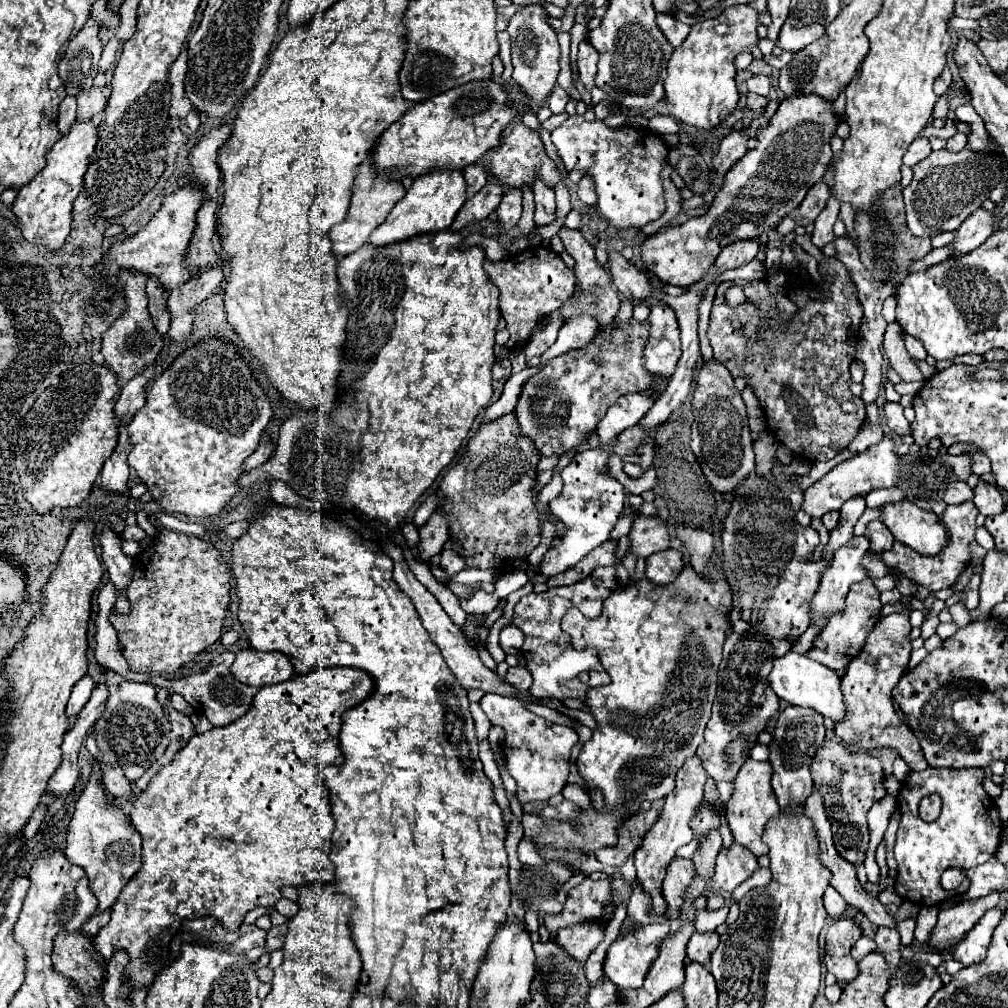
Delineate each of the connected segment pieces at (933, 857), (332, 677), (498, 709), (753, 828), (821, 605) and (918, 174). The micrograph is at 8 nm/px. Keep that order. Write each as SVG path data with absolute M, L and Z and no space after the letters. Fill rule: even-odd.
M931 766L923 772L909 772L907 778L903 780L903 786L897 794L897 806L901 812L901 820L899 820L897 840L895 840L895 860L899 864L899 872L895 878L895 892L903 900L909 900L917 906L935 906L935 904L949 900L955 894L945 892L941 888L941 882L939 882L941 874L951 866L959 866L959 868L979 866L979 864L987 862L997 852L999 842L1001 842L999 832L1001 832L1003 824L999 820L999 812L995 808L995 802L983 790L983 780L985 780L983 768L931 768ZM933 792L941 794L943 810L935 822L925 822L919 818L917 804L925 794L933 794Z
M331 668L327 672L309 672L307 676L293 676L291 680L285 680L283 684L267 686L259 690L259 696L255 696L255 708L243 716L243 720L237 720L231 724L231 728L213 728L205 734L195 734L189 744L175 756L175 760L161 768L161 772L149 782L149 788L145 788L135 800L133 800L133 812L129 814L133 828L141 834L143 850L141 850L141 870L137 876L131 878L131 884L123 888L119 894L119 900L111 908L111 920L103 930L99 930L97 936L93 936L95 950L103 954L105 960L111 960L115 952L123 950L129 954L127 970L123 972L125 984L131 990L149 990L157 974L169 966L169 942L173 940L173 934L181 928L183 920L189 918L203 918L203 916L215 916L219 924L227 932L235 932L249 910L257 906L273 906L279 898L281 886L301 886L311 882L329 882L335 876L335 868L331 864L329 852L331 852L331 834L335 830L335 822L331 816L331 804L329 804L329 788L323 778L323 770L327 766L341 766L343 754L339 750L339 730L341 730L341 714L347 708L353 708L355 704L363 702L373 688L371 676L365 672L359 672L355 668Z
M485 694L481 698L481 708L489 716L491 724L505 730L505 760L509 774L517 782L517 800L521 804L547 802L551 796L561 792L569 776L569 754L577 742L575 730L547 722L545 718L529 712L517 698Z
M747 758L747 764L743 764L743 768L739 770L739 774L733 782L735 782L735 788L733 788L733 794L731 794L727 808L725 808L727 824L731 828L735 844L749 848L759 858L759 856L767 854L767 850L769 850L761 842L763 828L765 828L767 820L771 816L775 816L775 812L781 810L777 800L775 800L775 794L771 792L771 764L769 762L755 762L753 758Z
M855 536L833 554L831 568L823 574L819 592L815 592L811 600L811 624L817 626L819 620L829 620L833 614L843 612L849 586L867 578L867 572L859 566L859 560L867 550L869 540L865 540L865 536Z
M963 148L961 152L931 152L913 168L913 180L903 190L911 232L915 236L935 236L947 230L957 230L961 222L989 198L991 188L1001 182L1001 164L1003 156L971 152L969 148Z

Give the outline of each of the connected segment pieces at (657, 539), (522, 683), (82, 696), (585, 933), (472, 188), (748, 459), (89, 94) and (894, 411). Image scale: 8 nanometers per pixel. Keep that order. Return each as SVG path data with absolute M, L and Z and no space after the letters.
M637 516L629 532L629 552L635 558L647 558L667 548L669 548L667 524L657 518Z
M513 666L513 668L509 668L507 674L505 674L505 682L509 682L511 686L515 686L515 688L521 690L521 692L527 692L529 686L531 686L531 674L527 672L527 668Z
M83 676L73 686L73 692L71 692L71 698L69 698L69 704L67 704L67 716L69 716L69 720L75 720L75 716L83 710L83 706L91 698L93 688L95 688L95 684L93 684L93 680L89 676Z
M577 924L575 928L559 930L555 936L555 942L573 960L577 960L579 964L585 964L589 954L603 940L603 934L605 934L605 928L595 928L595 924L583 924L583 928L579 928L579 924Z
M471 164L463 170L465 182L467 182L467 198L473 198L485 184L487 184L487 172L483 172L483 166Z
M715 360L703 362L695 376L693 390L693 424L691 424L691 450L715 492L735 490L749 472L755 468L753 440L747 424L747 410L741 400L741 392L733 384L729 370L717 368Z
M89 88L85 92L81 92L81 96L77 96L77 120L79 122L93 122L99 118L99 114L103 112L105 104L107 104L107 98L103 94L105 88Z
M885 402L883 414L885 414L887 426L889 426L893 432L897 432L897 434L909 434L909 432L911 432L911 424L909 424L909 420L903 416L903 406L901 406L901 404Z

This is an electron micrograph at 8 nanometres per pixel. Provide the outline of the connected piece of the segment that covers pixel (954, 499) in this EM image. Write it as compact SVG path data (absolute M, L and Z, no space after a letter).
M955 482L955 484L949 484L943 500L945 504L961 504L961 502L973 500L973 490L967 486L967 482Z

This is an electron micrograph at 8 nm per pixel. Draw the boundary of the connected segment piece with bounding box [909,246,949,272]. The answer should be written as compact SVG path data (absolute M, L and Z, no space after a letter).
M943 246L943 248L931 250L931 252L927 254L927 258L921 258L919 262L917 262L917 260L913 262L911 268L909 268L909 272L919 272L919 270L923 270L923 268L929 268L929 266L933 266L933 264L943 262L943 260L947 258L947 252L949 252L949 246Z

